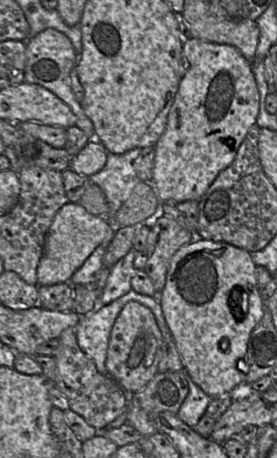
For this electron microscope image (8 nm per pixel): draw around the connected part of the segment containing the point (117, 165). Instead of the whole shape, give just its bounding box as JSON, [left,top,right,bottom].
[89,148,141,215]

